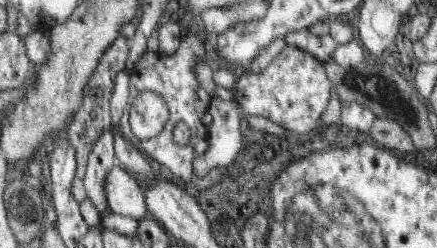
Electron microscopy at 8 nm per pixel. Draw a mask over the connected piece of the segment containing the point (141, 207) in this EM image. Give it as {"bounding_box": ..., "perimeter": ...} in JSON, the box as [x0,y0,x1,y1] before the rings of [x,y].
{"bounding_box":[104,164,150,220],"perimeter":[[[116,164],[106,174],[104,184],[104,193],[111,213],[136,220],[150,217],[144,200],[144,191],[124,167]]]}

